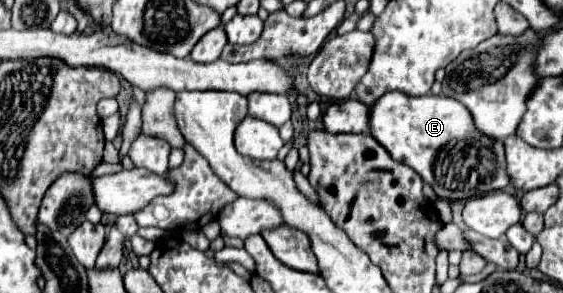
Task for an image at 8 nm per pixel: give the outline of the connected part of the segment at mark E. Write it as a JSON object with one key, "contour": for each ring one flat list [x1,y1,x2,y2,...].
{"contour":[[387,92,371,106,369,126,373,138,387,148,391,158,411,166,423,178,423,182,427,182,443,200,467,200,473,196,483,196,487,192,505,190,511,182,507,176,503,140,481,136,481,142,475,142,473,136,477,134,477,128,471,120,471,112,467,112,463,104,447,96,403,96,403,92]]}

